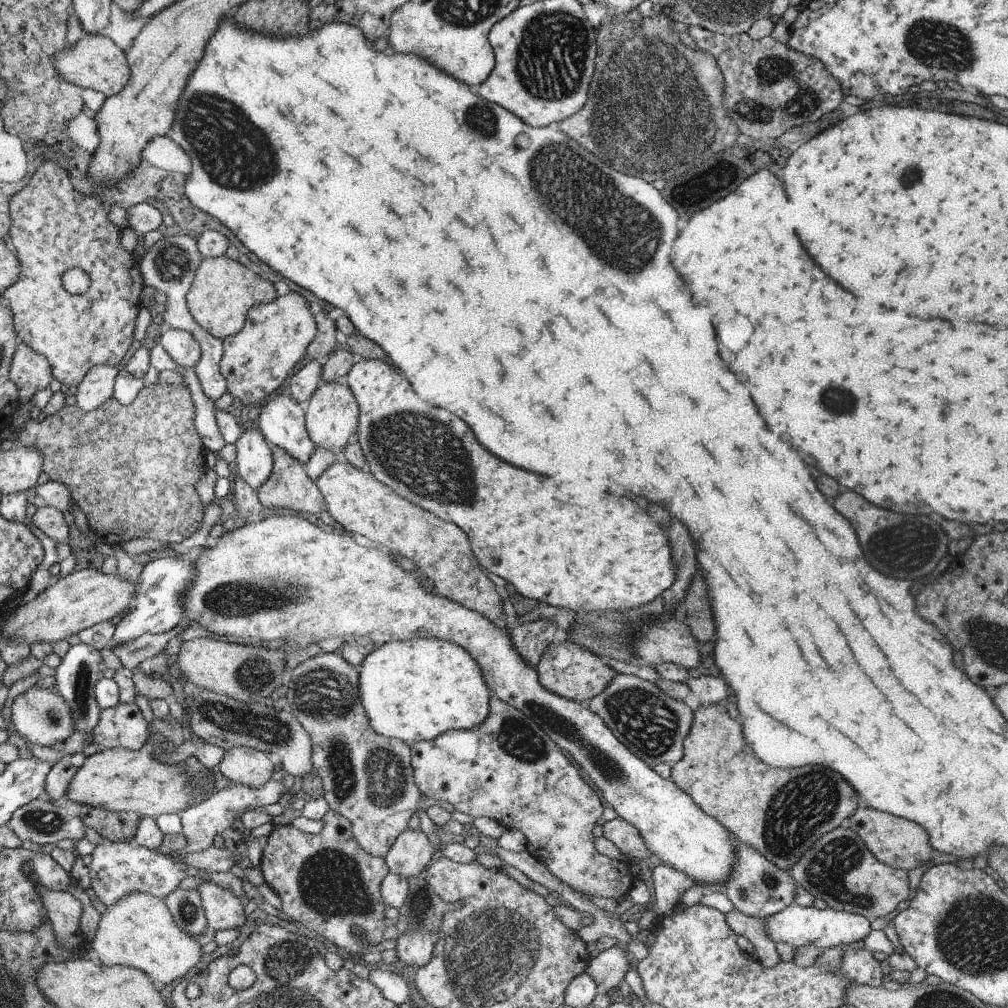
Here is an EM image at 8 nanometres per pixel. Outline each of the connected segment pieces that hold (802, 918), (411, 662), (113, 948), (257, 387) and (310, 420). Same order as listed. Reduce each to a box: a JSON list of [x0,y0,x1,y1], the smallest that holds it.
[[765,902,869,950],[357,638,491,748],[91,892,201,986],[219,292,317,404],[303,380,359,452]]

